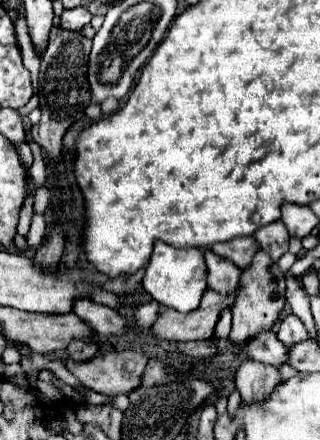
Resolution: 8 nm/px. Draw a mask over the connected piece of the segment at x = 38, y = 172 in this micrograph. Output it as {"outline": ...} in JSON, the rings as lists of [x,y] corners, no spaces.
{"outline":[[[30,141],[28,144],[34,157],[34,161],[29,170],[29,174],[33,178],[35,184],[39,187],[42,186],[47,180],[43,151],[41,147],[33,141]]]}

